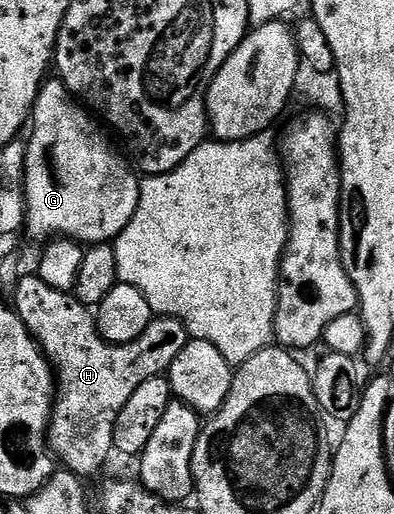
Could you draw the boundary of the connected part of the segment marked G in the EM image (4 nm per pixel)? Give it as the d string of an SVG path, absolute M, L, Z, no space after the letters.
M61 79L43 81L34 104L32 128L29 130L30 141L25 142L24 229L32 236L46 237L45 239L70 238L89 247L113 242L114 238L120 235L120 231L128 227L140 199L140 177L132 168L131 162L110 146L110 141L102 134L101 128L103 129L103 126L75 100Z

